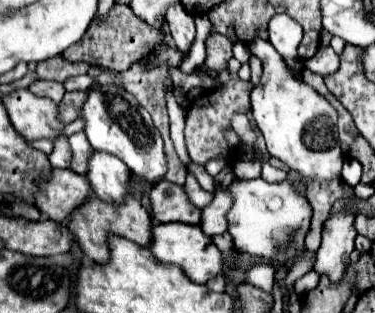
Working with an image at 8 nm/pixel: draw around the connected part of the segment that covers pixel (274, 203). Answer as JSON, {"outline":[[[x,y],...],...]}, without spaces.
{"outline":[[[263,178],[255,180],[235,180],[231,184],[235,204],[227,214],[229,234],[233,236],[235,248],[247,252],[253,258],[261,258],[271,264],[285,264],[303,254],[303,240],[311,224],[311,206],[305,196],[301,196],[295,186],[287,180],[283,182],[265,182]]]}

